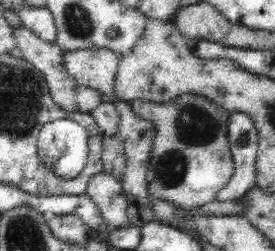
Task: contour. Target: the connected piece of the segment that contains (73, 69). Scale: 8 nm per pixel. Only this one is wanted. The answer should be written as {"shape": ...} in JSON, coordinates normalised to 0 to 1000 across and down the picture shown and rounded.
{"shape":[[[298,191],[233,207],[233,263],[276,331],[327,347],[364,378],[404,378],[415,406],[415,311],[433,255],[433,223],[393,191]]]}

